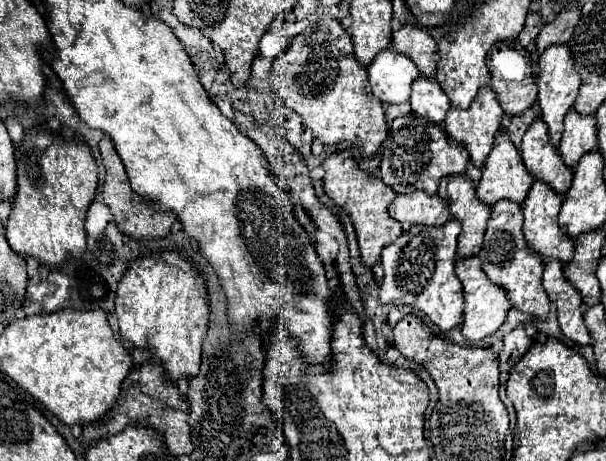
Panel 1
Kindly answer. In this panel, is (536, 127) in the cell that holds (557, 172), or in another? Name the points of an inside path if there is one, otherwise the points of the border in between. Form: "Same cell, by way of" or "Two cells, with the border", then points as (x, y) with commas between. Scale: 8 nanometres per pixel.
Same cell, by way of (546, 154), (531, 154), (527, 140)

